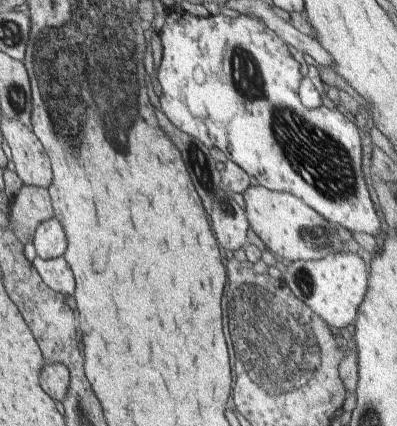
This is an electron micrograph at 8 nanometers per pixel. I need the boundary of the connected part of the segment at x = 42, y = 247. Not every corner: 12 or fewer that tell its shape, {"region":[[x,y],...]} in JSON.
{"region":[[60,221],[40,223],[34,233],[37,255],[64,255],[68,243]]}

